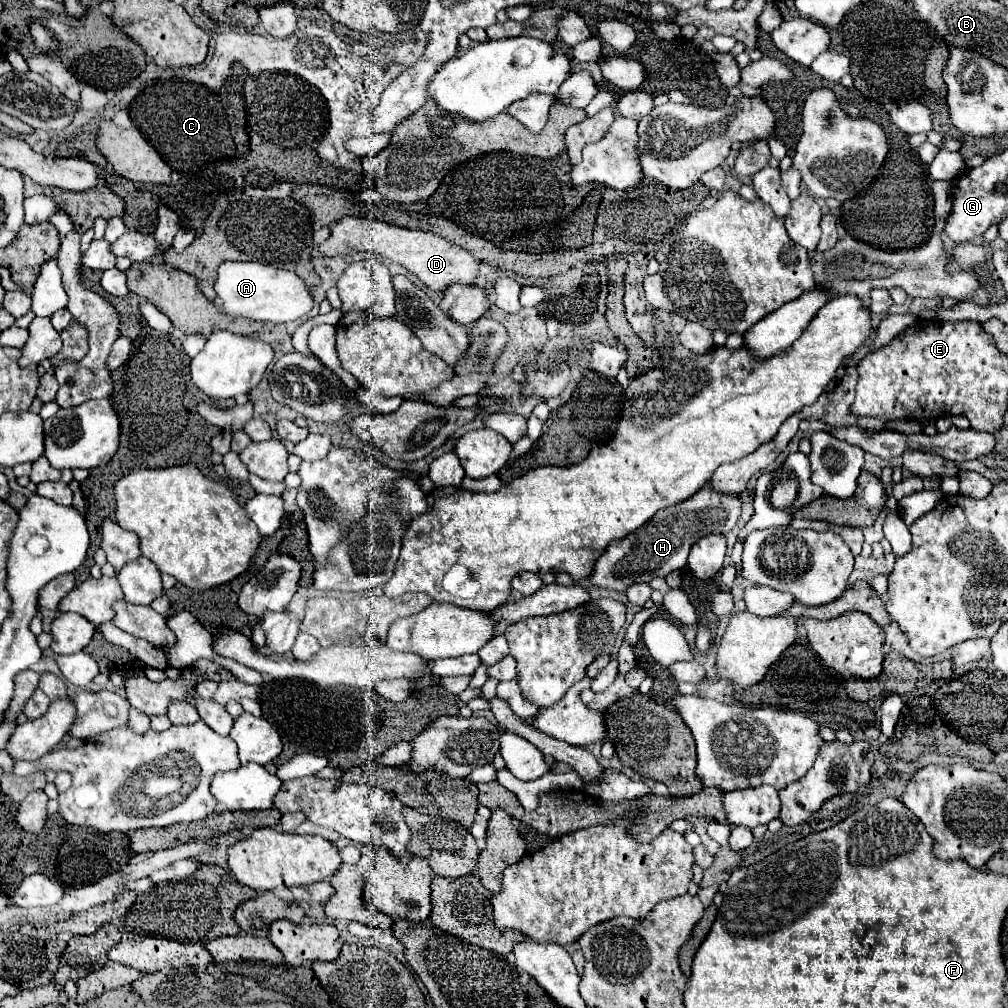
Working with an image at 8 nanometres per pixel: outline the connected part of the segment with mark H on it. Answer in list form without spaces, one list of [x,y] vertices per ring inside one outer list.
[[[710,486],[700,488],[688,500],[656,512],[636,532],[608,544],[606,552],[594,560],[594,568],[588,576],[588,584],[606,588],[612,592],[626,592],[630,584],[652,582],[658,576],[666,576],[672,570],[686,568],[686,558],[696,540],[706,534],[726,534],[734,528],[740,516],[740,500],[736,496],[724,496]]]

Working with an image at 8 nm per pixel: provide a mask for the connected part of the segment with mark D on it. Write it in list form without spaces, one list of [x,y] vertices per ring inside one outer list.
[[[342,218],[338,224],[330,228],[330,232],[332,232],[330,238],[318,246],[322,256],[338,256],[338,254],[350,254],[350,252],[380,254],[408,268],[434,292],[444,292],[452,284],[476,284],[478,268],[482,264],[468,250],[442,238],[436,232],[410,230],[410,228],[402,228],[402,226],[394,226],[378,220],[366,220],[366,218]]]

